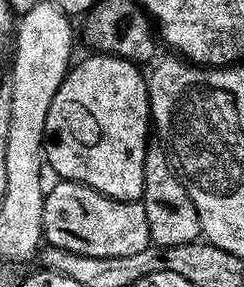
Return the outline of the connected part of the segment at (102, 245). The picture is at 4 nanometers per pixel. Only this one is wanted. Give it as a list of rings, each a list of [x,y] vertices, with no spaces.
[[[54,181],[54,186],[48,187],[45,203],[43,204],[43,224],[41,232],[44,241],[55,248],[73,250],[83,256],[135,256],[135,252],[143,252],[151,245],[149,225],[147,224],[147,212],[140,201],[120,202],[114,198],[108,198],[93,190],[90,186],[84,186],[82,182]]]

